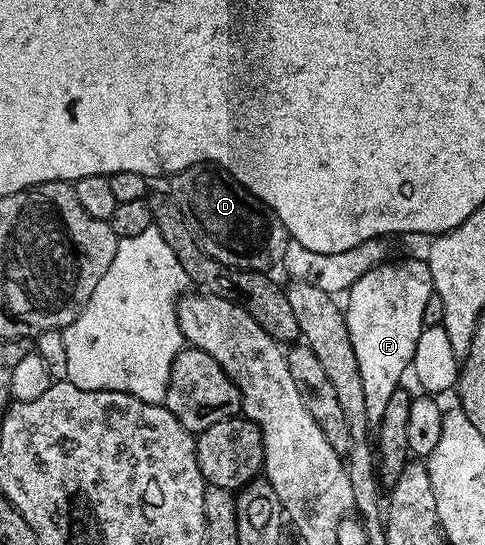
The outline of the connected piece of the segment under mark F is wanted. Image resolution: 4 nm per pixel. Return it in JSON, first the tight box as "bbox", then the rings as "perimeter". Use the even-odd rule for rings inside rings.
{"bbox":[343,257,434,423],"perimeter":[[[408,257],[405,261],[389,259],[384,264],[366,271],[354,287],[350,287],[346,294],[346,304],[343,306],[346,319],[346,331],[350,331],[350,343],[354,343],[354,356],[358,359],[358,371],[362,375],[362,391],[366,394],[369,422],[379,423],[390,395],[401,388],[400,381],[409,372],[414,359],[414,347],[418,343],[418,335],[424,330],[424,312],[426,302],[434,295],[432,276],[427,260]]]}

